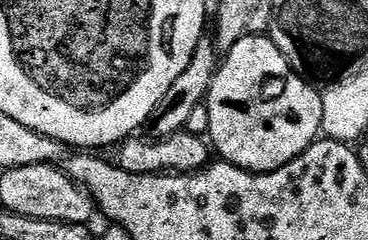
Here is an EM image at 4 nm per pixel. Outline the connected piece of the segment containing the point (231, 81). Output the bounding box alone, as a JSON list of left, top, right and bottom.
[207,35,323,173]

